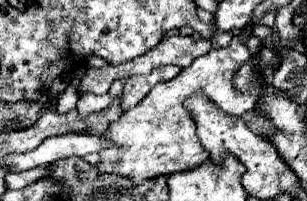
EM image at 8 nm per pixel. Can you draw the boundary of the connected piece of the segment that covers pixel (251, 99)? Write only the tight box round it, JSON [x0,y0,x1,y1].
[97,24,257,184]

